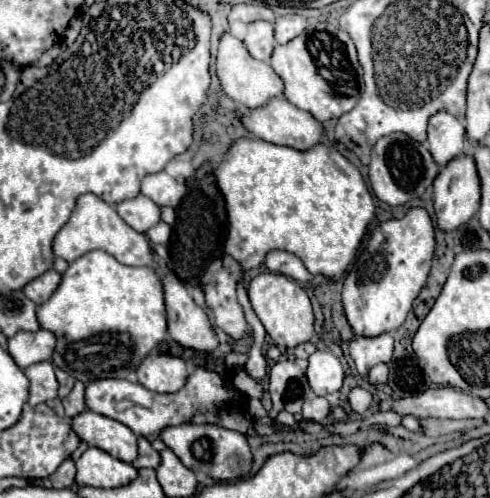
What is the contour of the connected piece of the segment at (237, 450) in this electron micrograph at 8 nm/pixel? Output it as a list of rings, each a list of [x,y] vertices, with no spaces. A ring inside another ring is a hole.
[[[181,424],[181,426],[167,426],[159,436],[175,454],[177,458],[193,472],[203,472],[213,480],[231,482],[245,474],[249,474],[253,456],[247,444],[247,438],[235,430],[227,430],[217,424]]]

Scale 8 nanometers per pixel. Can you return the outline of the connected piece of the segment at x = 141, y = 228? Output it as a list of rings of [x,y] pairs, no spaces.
[[[143,194],[119,202],[115,210],[137,232],[147,232],[151,226],[159,222],[159,214],[161,214],[161,208],[155,202],[149,202],[149,198],[145,198]]]

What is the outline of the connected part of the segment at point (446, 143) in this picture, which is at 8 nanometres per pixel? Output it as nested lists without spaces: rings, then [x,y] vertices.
[[[437,112],[429,118],[427,142],[433,160],[445,166],[465,150],[465,126],[449,112]]]

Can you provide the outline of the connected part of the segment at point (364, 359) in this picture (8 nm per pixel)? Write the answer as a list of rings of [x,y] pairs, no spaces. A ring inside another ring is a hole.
[[[353,334],[349,340],[349,358],[353,360],[357,372],[365,376],[375,364],[389,362],[393,356],[393,336],[379,334],[379,336],[359,336]]]

